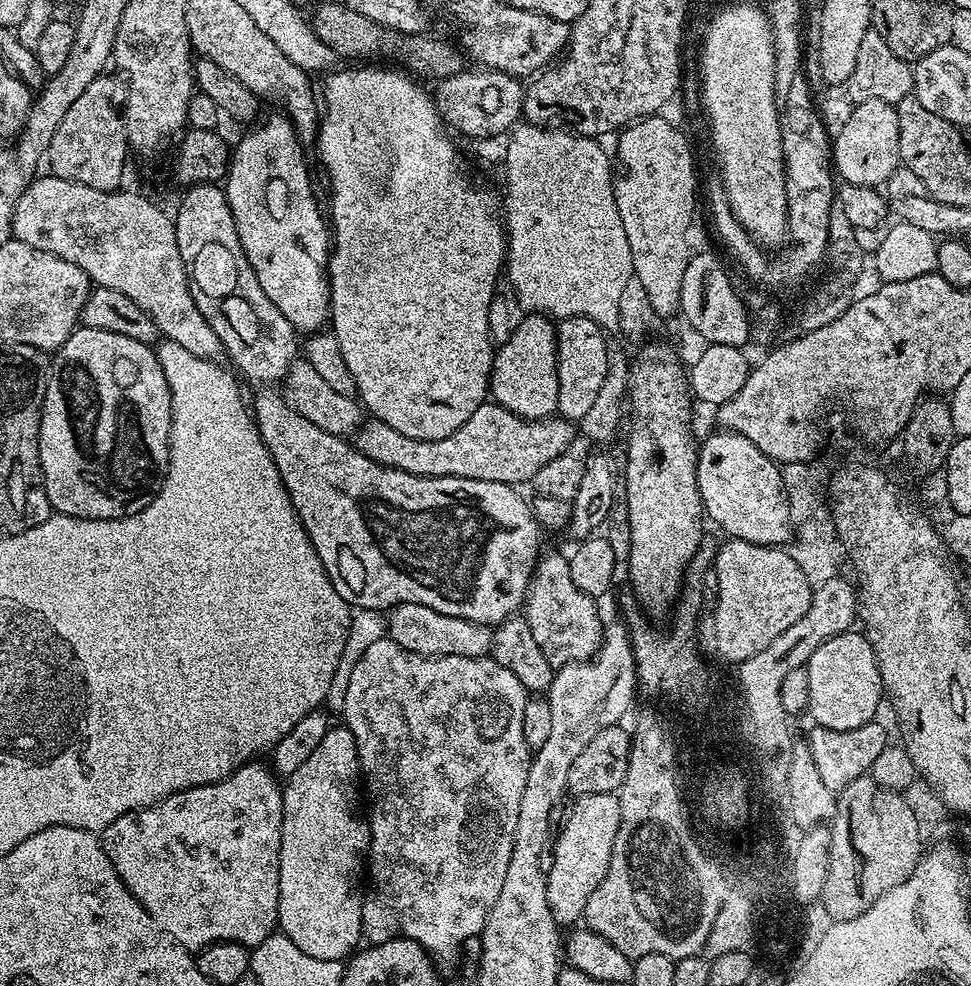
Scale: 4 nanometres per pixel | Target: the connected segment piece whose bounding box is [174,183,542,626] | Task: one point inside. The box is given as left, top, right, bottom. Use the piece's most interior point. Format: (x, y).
(468, 548)

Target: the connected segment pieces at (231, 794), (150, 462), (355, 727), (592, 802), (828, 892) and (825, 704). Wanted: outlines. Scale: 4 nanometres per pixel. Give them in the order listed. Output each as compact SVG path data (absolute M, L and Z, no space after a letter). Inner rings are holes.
M249 762L237 772L231 772L224 780L219 780L217 784L207 784L206 786L194 786L181 792L175 792L166 797L162 802L158 802L149 808L139 808L137 812L127 812L122 814L122 818L114 818L110 826L106 826L102 833L106 858L114 866L118 878L142 902L142 906L166 930L166 934L174 934L178 942L187 948L189 952L195 954L204 948L209 948L211 944L217 944L225 940L226 942L238 942L245 944L249 950L258 947L266 938L270 938L278 928L278 902L280 901L280 847L282 846L282 798L284 790L281 781L267 763Z
M77 327L76 331L66 338L66 342L56 349L50 360L48 385L44 395L44 405L40 415L40 437L38 438L38 454L40 455L40 472L44 476L46 498L50 502L53 513L87 520L113 520L126 518L130 514L138 514L154 502L154 498L162 490L164 475L168 473L168 443L170 442L170 426L172 425L172 391L166 382L166 374L162 374L162 366L158 362L155 351L142 342L134 342L134 338L126 338L122 334L114 334L110 330L94 330Z
M383 638L367 647L366 652L358 658L346 689L342 724L350 730L350 734L354 734L366 800L367 803L368 800L372 803L372 809L367 809L366 812L368 830L372 834L366 857L370 865L370 876L372 872L372 885L369 888L367 885L362 906L363 939L369 945L399 939L413 940L421 944L433 960L444 965L454 963L460 956L460 947L471 936L473 939L483 932L490 910L494 910L494 902L498 902L498 894L502 891L506 866L510 866L510 854L514 850L514 830L518 830L518 810L522 807L528 766L532 763L532 752L522 732L522 714L526 711L528 697L529 693L524 691L522 682L518 682L518 678L514 678L514 674L510 674L506 666L498 666L498 662L488 656L423 656L398 646L390 638Z
M617 793L586 794L573 799L570 820L559 829L560 837L558 832L546 868L546 902L550 902L550 914L554 914L557 924L567 926L583 917L590 894L594 894L602 878L606 878L612 843L619 829L620 798Z
M871 775L860 776L838 793L836 797L836 814L830 821L830 829L832 837L830 838L829 870L826 871L826 882L822 888L819 903L824 907L826 914L830 916L833 922L858 918L858 914L866 914L866 910L870 910L870 906L874 906L874 902L878 902L878 898L882 898L882 894L886 894L886 890L894 890L894 886L898 886L898 882L906 882L906 878L910 878L910 874L920 865L922 859L922 851L920 852L922 839L918 832L918 823L917 819L914 818L913 811L907 806L905 797L901 793L892 792L888 788L878 786L878 782L874 782Z
M849 630L822 642L814 654L810 654L807 665L810 674L810 706L807 715L813 716L815 723L830 730L854 730L854 726L871 724L877 719L876 711L882 700L882 685L878 674L878 662L867 636L856 630Z

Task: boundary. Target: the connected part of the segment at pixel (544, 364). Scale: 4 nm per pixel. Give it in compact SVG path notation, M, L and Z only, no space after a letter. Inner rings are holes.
M528 314L513 330L492 358L490 396L495 403L518 414L523 420L542 420L558 409L558 370L556 369L557 325L547 315Z

